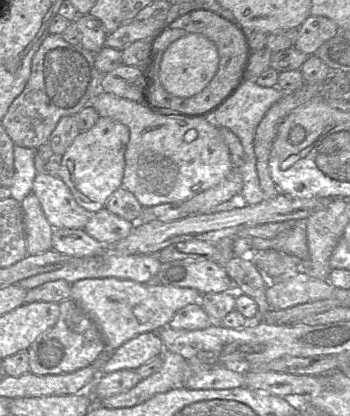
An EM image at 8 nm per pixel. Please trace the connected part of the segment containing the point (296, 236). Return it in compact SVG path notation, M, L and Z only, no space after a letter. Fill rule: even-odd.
M296 220L294 227L274 238L253 238L252 250L272 249L307 260L308 247L304 221Z

